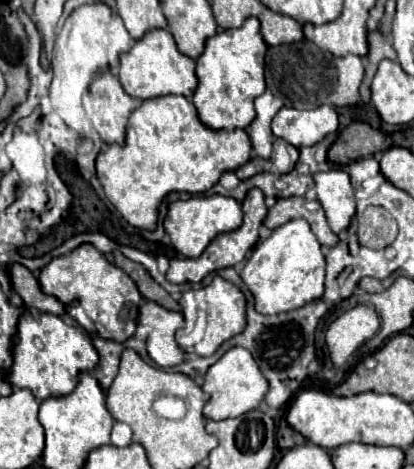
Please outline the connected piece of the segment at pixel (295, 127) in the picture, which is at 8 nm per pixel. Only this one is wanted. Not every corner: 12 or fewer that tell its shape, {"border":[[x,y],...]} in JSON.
{"border":[[329,105],[283,107],[273,135],[293,147],[319,143],[339,127]]}

